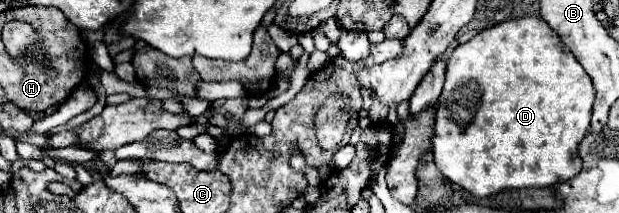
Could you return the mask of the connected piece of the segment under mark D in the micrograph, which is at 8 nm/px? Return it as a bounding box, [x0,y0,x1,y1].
[433,17,595,197]

